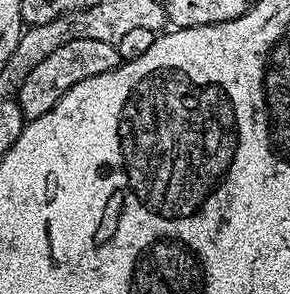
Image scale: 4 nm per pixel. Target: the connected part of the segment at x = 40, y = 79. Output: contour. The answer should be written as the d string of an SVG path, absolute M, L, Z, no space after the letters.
M71 39L71 43L63 43L63 47L51 51L43 63L38 63L27 75L23 87L19 87L16 95L18 107L23 111L26 121L34 121L51 111L75 83L83 83L83 79L91 79L95 75L103 75L103 71L116 69L122 62L116 45L102 43L99 39Z

